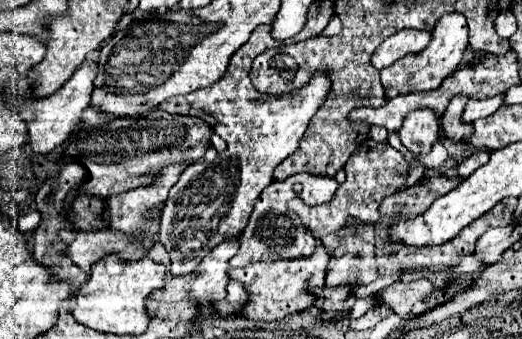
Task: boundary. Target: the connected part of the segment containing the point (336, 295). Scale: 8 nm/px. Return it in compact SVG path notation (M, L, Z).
M339 285L339 287L315 287L307 289L311 295L315 295L315 307L321 311L321 321L337 321L345 319L351 309L345 305L345 301L351 297L353 285Z

